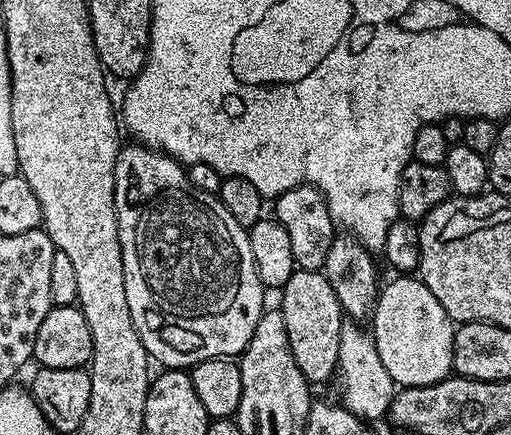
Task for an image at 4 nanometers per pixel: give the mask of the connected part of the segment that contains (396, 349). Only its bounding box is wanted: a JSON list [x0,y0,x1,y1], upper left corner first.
[370,273,455,387]

